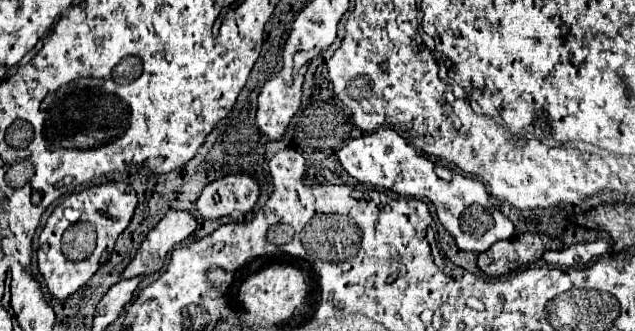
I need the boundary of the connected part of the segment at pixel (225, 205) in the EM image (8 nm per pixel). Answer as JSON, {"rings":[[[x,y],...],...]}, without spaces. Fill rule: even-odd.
{"rings":[[[235,173],[209,183],[195,201],[203,219],[219,219],[231,213],[247,213],[259,197],[259,185],[251,175]]]}

